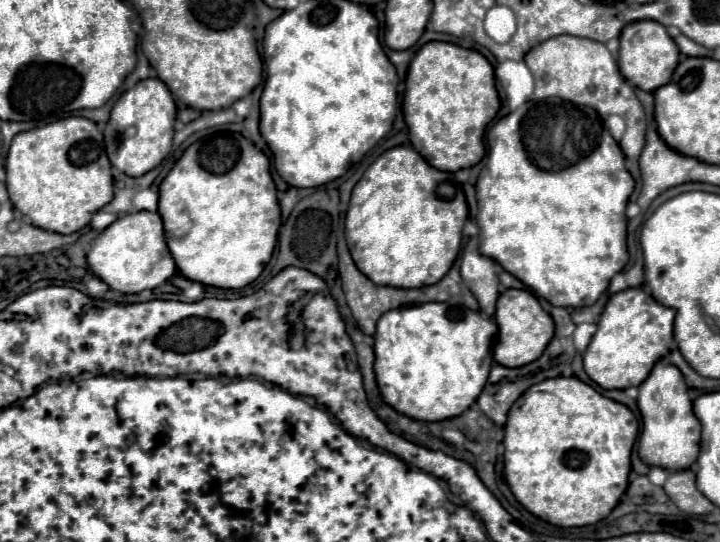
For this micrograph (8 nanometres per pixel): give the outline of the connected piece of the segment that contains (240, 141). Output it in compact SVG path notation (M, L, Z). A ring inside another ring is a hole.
M213 133L191 143L171 173L159 185L161 189L161 219L171 255L181 275L191 281L219 287L241 289L255 281L269 263L277 231L281 227L281 209L275 197L275 183L269 173L269 159L241 133Z

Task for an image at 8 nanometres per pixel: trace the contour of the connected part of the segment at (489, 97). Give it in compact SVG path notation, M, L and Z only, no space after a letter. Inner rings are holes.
M431 41L413 57L405 85L403 115L411 145L423 159L431 167L449 173L477 165L485 155L485 129L499 111L491 63L475 49Z

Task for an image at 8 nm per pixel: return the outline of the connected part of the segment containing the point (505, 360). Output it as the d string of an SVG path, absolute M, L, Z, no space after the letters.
M507 289L501 293L497 301L495 321L499 327L499 339L495 343L493 357L499 365L505 367L521 367L539 359L555 333L551 315L541 307L537 297L525 289Z

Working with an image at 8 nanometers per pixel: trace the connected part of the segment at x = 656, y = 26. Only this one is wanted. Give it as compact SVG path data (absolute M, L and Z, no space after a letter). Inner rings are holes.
M637 21L623 27L619 35L619 69L623 77L643 91L655 91L657 87L669 83L677 63L679 63L679 47L667 35L667 29L657 21Z

